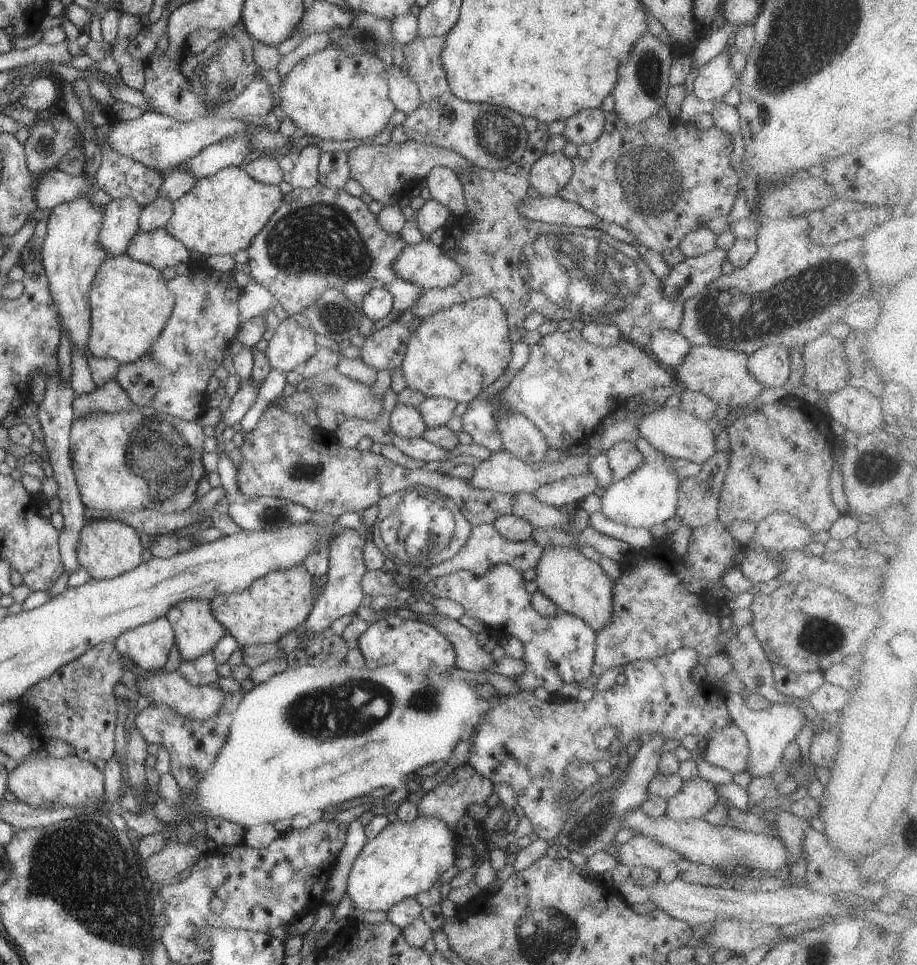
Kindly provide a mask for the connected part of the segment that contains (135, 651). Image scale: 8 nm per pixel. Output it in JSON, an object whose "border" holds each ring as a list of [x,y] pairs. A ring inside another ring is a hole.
{"border":[[[158,616],[156,620],[122,632],[114,642],[116,650],[140,668],[158,670],[168,662],[168,653],[175,643],[175,632],[166,617]]]}

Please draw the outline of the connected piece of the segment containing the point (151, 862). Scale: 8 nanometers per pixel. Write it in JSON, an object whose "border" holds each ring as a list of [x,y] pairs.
{"border":[[[176,842],[164,845],[156,854],[150,856],[146,862],[146,872],[154,880],[154,884],[169,884],[186,868],[192,868],[201,858],[202,853],[196,847]]]}

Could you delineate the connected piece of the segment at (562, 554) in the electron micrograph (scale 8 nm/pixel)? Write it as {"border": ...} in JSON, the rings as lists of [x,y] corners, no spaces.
{"border":[[[548,546],[542,549],[542,558],[538,562],[537,588],[554,601],[559,612],[570,613],[584,620],[594,632],[600,632],[612,622],[614,583],[599,564],[588,560],[582,552],[560,546]]]}

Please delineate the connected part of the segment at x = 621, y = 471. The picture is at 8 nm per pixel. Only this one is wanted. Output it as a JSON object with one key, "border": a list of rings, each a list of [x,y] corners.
{"border":[[[632,441],[616,442],[605,453],[612,471],[613,483],[626,478],[630,472],[634,472],[642,464],[642,454],[640,454],[635,442]]]}

